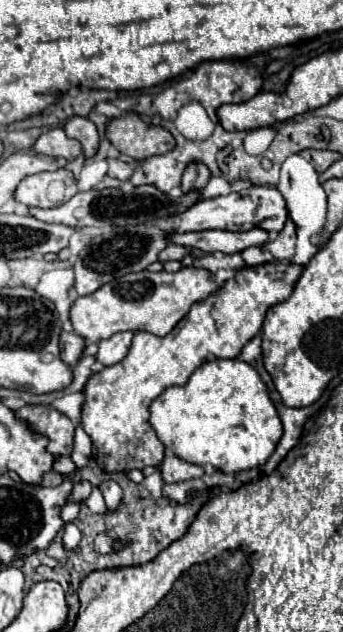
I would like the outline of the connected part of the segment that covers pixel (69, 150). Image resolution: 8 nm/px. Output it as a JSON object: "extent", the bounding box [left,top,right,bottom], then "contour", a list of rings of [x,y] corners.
{"extent":[34,127,82,161],"contour":[[[52,127],[38,137],[38,141],[34,143],[34,151],[48,157],[64,157],[72,161],[82,153],[82,145],[76,139],[70,139],[62,127]]]}

